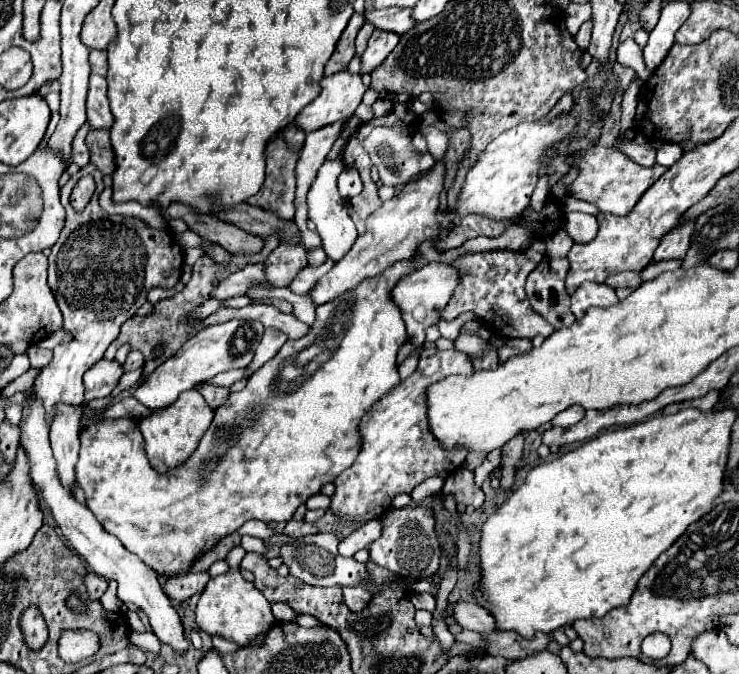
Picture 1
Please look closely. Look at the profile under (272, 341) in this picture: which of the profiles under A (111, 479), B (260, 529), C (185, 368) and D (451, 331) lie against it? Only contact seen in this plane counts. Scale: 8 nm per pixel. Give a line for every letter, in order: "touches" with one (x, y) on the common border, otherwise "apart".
A: touches (270, 358)
B: apart
C: touches (256, 348)
D: apart

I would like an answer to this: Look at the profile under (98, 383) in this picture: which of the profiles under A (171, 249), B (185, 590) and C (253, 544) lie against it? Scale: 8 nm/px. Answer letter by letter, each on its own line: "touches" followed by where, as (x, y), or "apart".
A: touches (82, 379)
B: apart
C: apart

